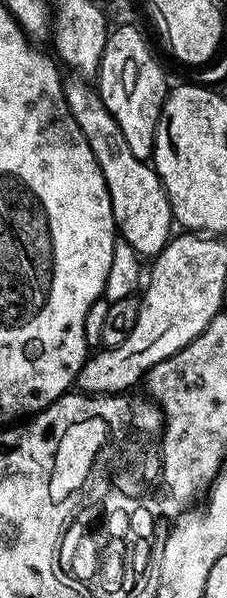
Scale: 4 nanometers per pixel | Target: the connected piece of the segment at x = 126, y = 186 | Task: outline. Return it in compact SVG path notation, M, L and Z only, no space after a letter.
M75 80L65 84L66 103L82 135L86 135L86 143L90 143L94 159L98 159L98 167L102 167L102 179L106 179L106 191L110 191L110 207L119 240L128 244L141 258L155 259L166 248L174 233L172 208L164 184L149 162L137 159L130 152L122 130L118 123L114 123L114 115L106 111L99 92L93 86L91 89L87 80Z

